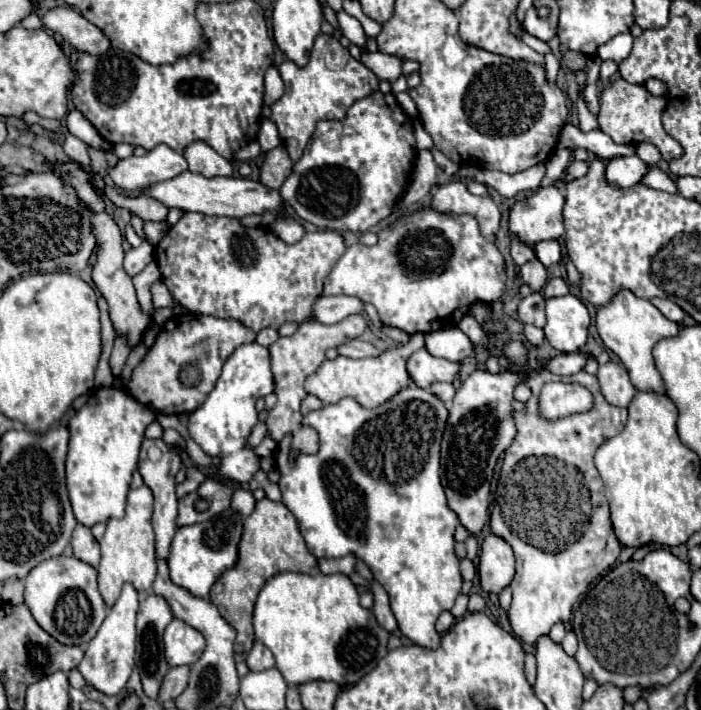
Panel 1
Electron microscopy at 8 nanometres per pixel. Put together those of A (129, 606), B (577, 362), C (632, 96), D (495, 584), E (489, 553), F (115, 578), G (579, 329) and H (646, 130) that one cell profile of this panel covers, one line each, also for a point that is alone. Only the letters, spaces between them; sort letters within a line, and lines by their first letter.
A
B
C H
D E
F
G

